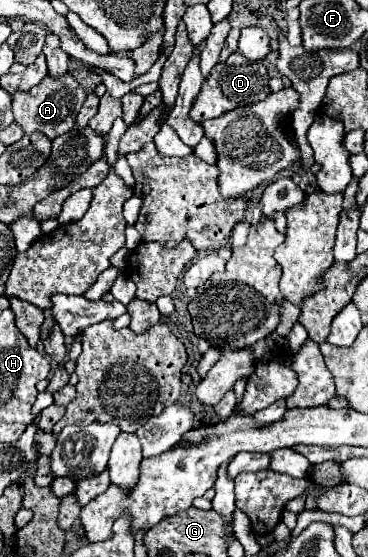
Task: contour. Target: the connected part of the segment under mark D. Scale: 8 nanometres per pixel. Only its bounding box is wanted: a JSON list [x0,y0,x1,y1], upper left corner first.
[189,54,269,122]

